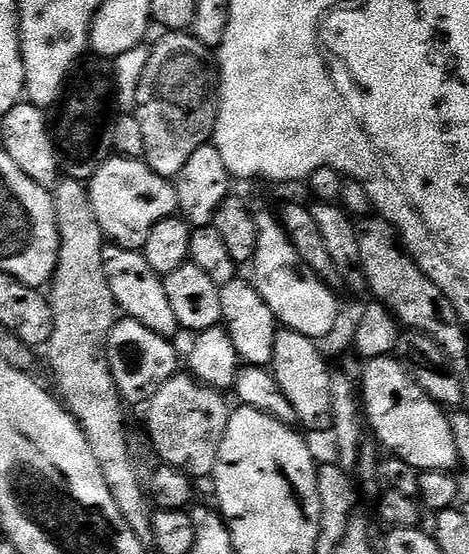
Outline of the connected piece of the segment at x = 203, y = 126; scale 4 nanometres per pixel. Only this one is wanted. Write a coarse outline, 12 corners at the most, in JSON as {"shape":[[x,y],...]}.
{"shape":[[193,32],[149,46],[132,113],[176,179],[212,138],[220,70]]}

